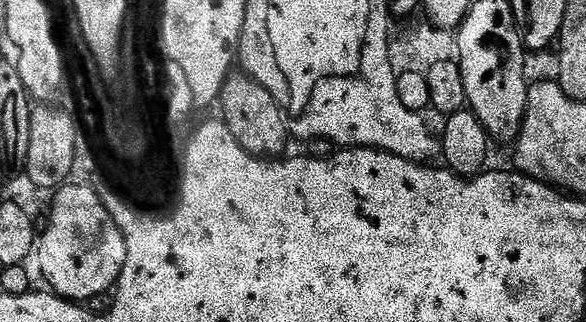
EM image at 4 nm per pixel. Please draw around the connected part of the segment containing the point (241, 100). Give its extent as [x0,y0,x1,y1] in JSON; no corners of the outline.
[220,73,288,160]

